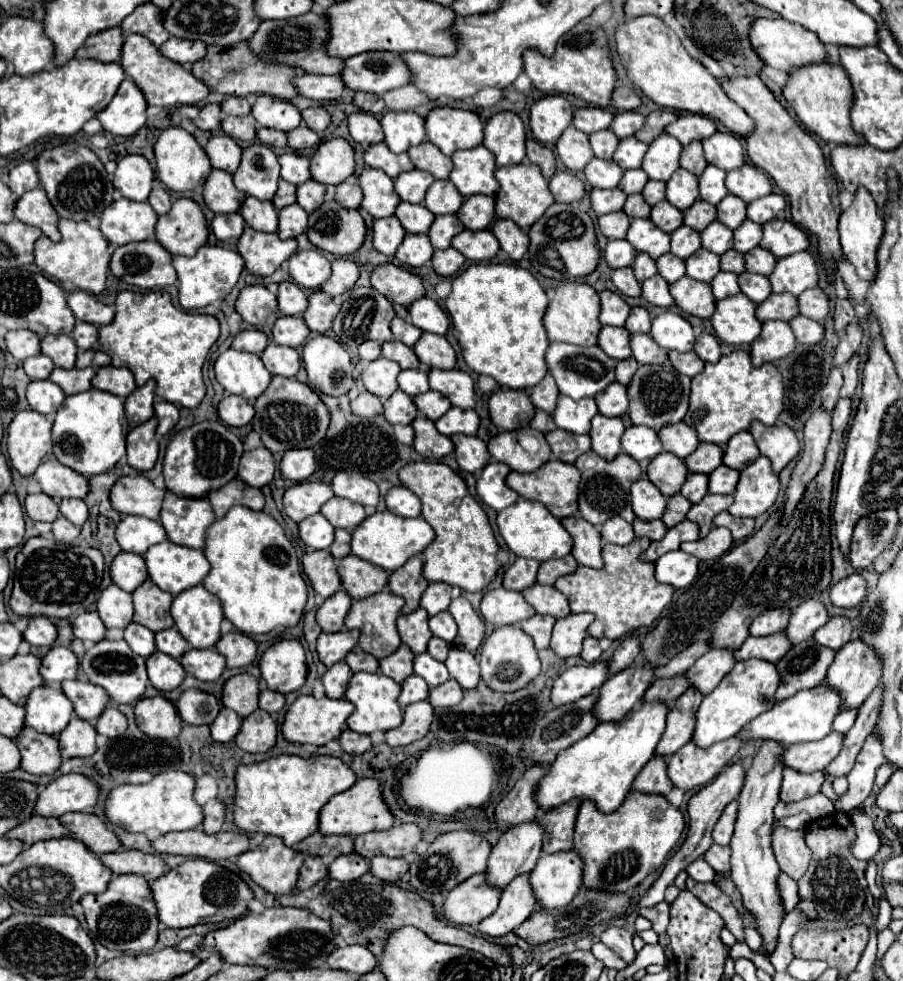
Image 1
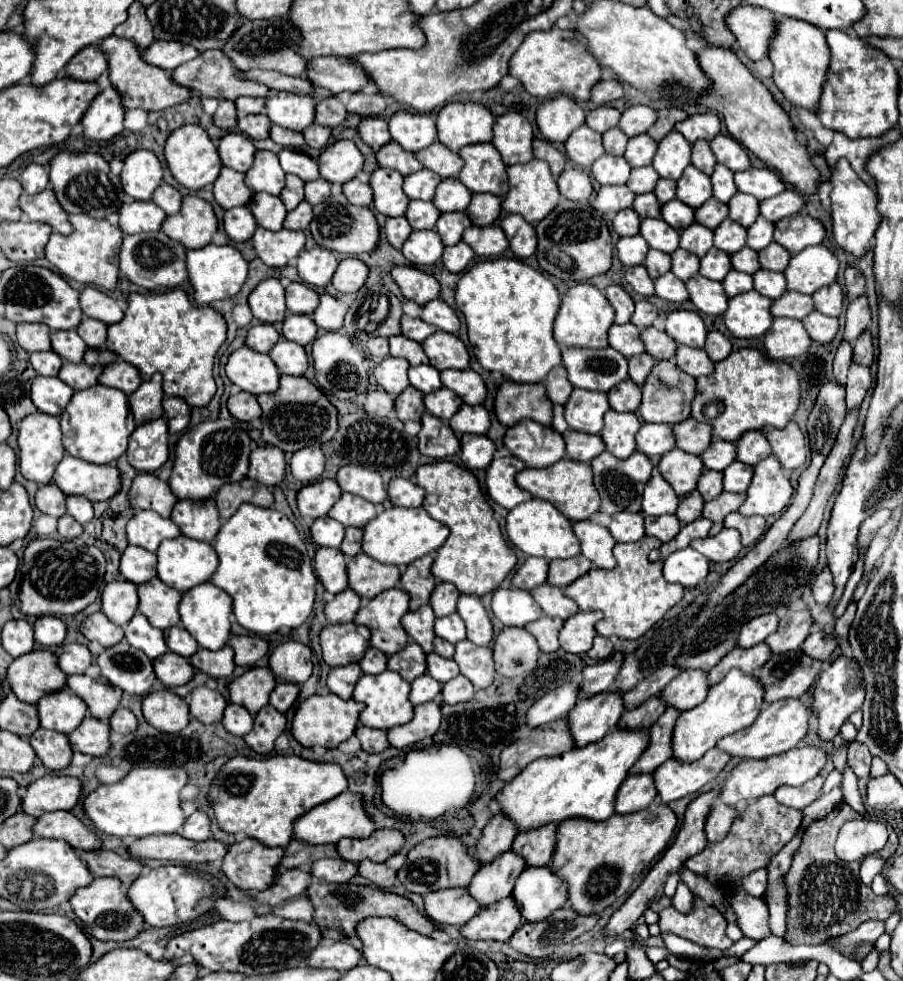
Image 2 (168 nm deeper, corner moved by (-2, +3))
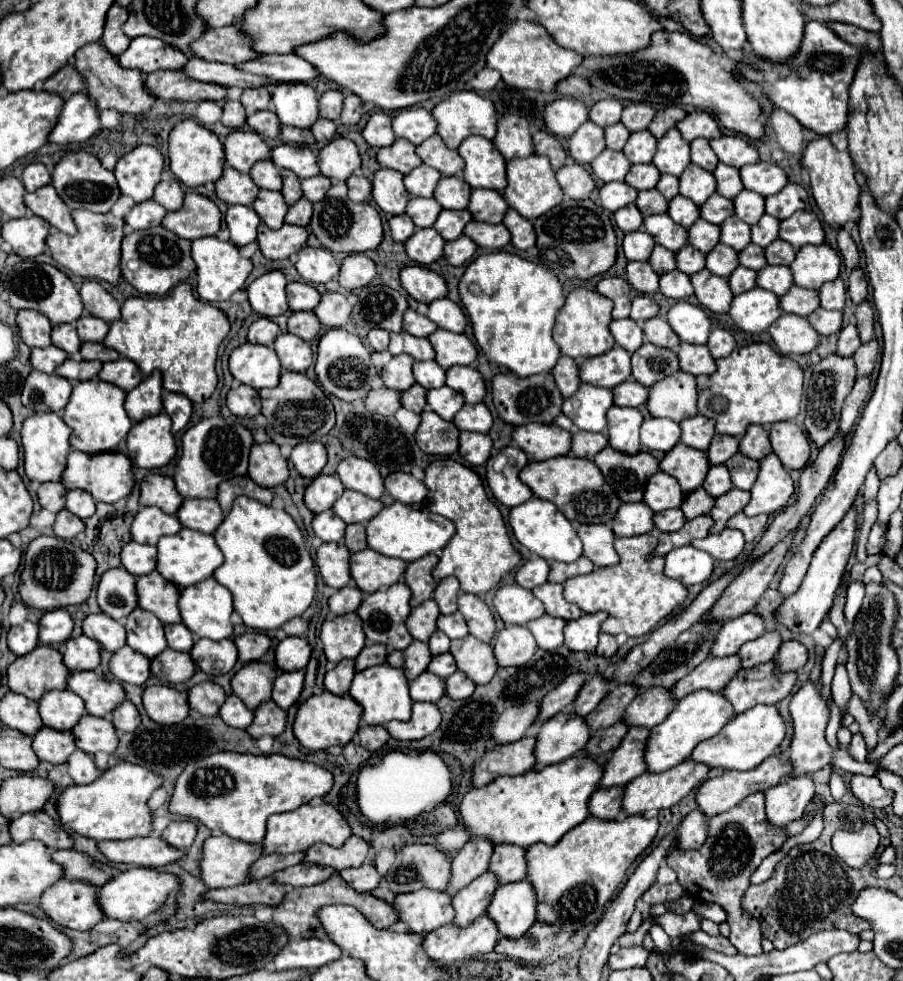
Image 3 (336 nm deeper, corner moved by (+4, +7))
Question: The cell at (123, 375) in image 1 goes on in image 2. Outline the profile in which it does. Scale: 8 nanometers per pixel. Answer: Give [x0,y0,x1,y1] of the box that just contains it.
[98,360,142,396]

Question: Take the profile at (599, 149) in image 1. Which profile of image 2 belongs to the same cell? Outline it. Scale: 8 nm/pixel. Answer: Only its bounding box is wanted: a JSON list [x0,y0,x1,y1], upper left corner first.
[602,128,628,156]

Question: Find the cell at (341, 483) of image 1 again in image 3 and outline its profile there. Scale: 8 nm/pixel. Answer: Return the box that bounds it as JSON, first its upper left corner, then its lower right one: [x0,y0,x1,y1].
[336,456,384,498]

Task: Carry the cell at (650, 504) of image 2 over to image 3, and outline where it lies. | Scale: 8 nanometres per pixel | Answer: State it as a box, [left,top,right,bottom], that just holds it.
[644,472,682,512]

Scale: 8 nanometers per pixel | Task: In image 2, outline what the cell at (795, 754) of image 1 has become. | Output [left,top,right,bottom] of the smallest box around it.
[718,744,826,806]

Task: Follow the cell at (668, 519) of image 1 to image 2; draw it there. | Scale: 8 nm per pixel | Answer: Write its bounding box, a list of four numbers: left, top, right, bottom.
[678,490,704,526]

